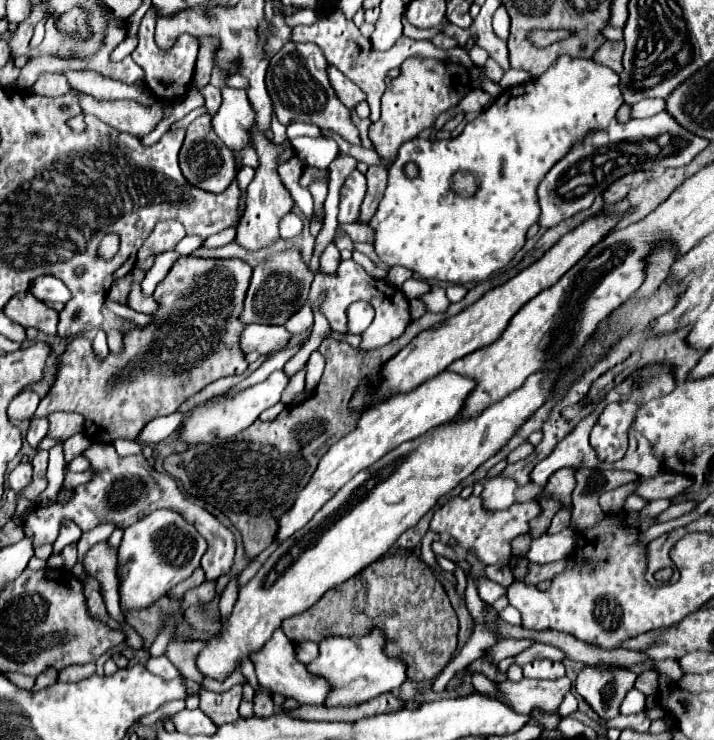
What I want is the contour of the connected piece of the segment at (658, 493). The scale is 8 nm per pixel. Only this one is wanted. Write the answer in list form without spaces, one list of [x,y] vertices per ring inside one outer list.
[[[660,473],[654,479],[638,479],[636,495],[646,499],[646,501],[656,501],[656,499],[674,499],[678,497],[688,485],[692,485],[690,477],[676,475],[676,473]]]

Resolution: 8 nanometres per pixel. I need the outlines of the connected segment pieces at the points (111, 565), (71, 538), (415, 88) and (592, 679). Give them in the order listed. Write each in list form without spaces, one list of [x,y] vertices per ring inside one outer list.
[[[108,543],[94,545],[84,559],[84,571],[88,577],[94,577],[100,583],[100,593],[104,597],[108,615],[118,623],[126,619],[120,613],[118,605],[118,577],[116,577],[116,551],[108,547]]]
[[[64,523],[64,529],[60,529],[60,537],[54,541],[54,551],[52,551],[52,555],[58,555],[58,553],[62,553],[62,549],[66,547],[66,545],[72,545],[72,543],[76,543],[78,539],[80,539],[80,527],[78,525],[74,525],[74,523]]]
[[[426,57],[406,59],[400,67],[400,75],[392,79],[392,83],[386,87],[386,93],[382,97],[382,115],[376,123],[370,125],[368,133],[374,149],[386,161],[386,167],[394,165],[402,143],[418,137],[424,129],[434,127],[436,119],[444,111],[454,109],[470,91],[472,79],[468,75],[468,69],[460,63]]]
[[[586,665],[576,677],[576,691],[604,721],[610,721],[620,715],[620,705],[626,693],[634,687],[636,677],[634,671],[620,665],[610,669]]]

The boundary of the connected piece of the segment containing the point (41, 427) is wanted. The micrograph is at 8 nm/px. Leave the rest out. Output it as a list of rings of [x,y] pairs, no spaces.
[[[32,419],[30,421],[30,429],[28,429],[28,435],[26,435],[26,441],[32,445],[32,447],[38,447],[40,439],[46,435],[48,431],[48,419]]]

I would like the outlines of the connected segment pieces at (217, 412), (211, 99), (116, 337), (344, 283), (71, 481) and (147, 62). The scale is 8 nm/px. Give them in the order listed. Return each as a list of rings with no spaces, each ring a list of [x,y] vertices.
[[[284,369],[274,371],[268,375],[268,379],[264,379],[262,383],[256,383],[252,387],[248,387],[246,391],[238,393],[232,399],[220,401],[218,405],[198,405],[194,407],[192,415],[182,423],[182,441],[186,445],[196,445],[200,441],[212,441],[212,439],[226,439],[232,437],[236,433],[240,433],[240,429],[246,429],[248,425],[252,425],[254,419],[258,419],[258,415],[276,405],[282,397],[282,391],[286,389],[286,385],[290,383],[290,377],[286,375]]]
[[[194,81],[190,83],[190,89],[196,89],[202,93],[204,97],[204,107],[208,109],[210,115],[216,113],[216,109],[220,107],[220,89],[216,89],[214,85],[204,85],[204,87],[198,87]]]
[[[112,329],[108,331],[108,347],[112,353],[122,353],[124,349],[124,339],[122,339],[122,329]]]
[[[354,259],[348,261],[340,261],[338,269],[334,275],[326,275],[326,273],[316,273],[312,287],[310,287],[310,301],[318,301],[320,297],[324,297],[318,303],[318,311],[328,319],[330,327],[338,333],[346,331],[346,307],[354,301],[368,301],[374,309],[376,309],[376,317],[372,327],[366,329],[366,333],[362,333],[362,349],[376,349],[382,347],[386,343],[390,343],[392,339],[400,337],[406,329],[406,325],[410,323],[410,313],[408,313],[408,299],[406,295],[396,289],[394,285],[382,281],[382,279],[372,279],[362,265],[358,265]]]
[[[68,471],[66,477],[64,477],[62,489],[64,489],[64,487],[76,487],[76,485],[80,485],[80,483],[88,483],[90,479],[92,479],[92,471],[84,471],[84,473],[72,473],[72,471]]]
[[[150,9],[142,17],[140,33],[138,33],[138,47],[132,51],[132,59],[144,69],[148,89],[160,99],[174,101],[188,91],[188,83],[192,81],[192,75],[194,75],[194,63],[196,63],[196,55],[198,55],[198,41],[184,33],[176,39],[172,49],[160,49],[154,41],[154,27],[156,27],[156,13]]]

